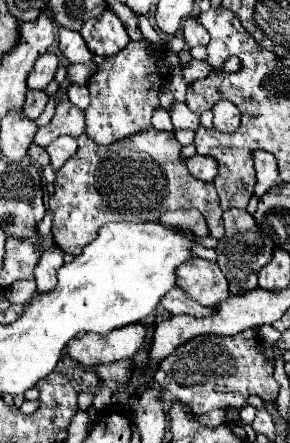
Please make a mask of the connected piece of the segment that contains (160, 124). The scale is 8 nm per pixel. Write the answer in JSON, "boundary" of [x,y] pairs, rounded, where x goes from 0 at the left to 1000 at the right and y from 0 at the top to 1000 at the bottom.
{"boundary":[[[548,239],[548,244],[534,248],[521,280],[528,280],[541,293],[597,293],[597,280],[590,280],[590,262],[583,262],[583,253],[576,253],[562,239]]]}

